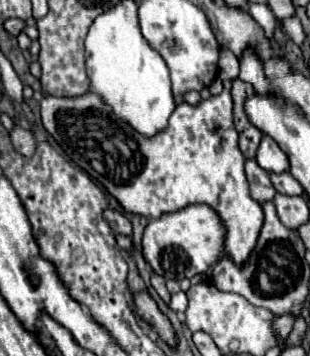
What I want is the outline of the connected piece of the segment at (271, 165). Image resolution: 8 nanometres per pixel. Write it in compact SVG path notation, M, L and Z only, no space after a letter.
M262 136L262 142L258 146L258 156L256 162L266 170L266 172L286 172L290 168L288 156L282 152L282 148L276 144L274 138Z

